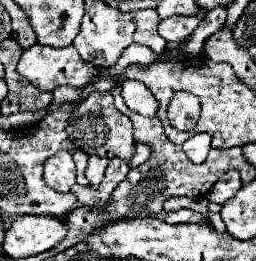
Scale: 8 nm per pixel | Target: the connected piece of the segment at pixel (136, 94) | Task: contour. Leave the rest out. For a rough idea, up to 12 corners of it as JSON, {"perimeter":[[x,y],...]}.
{"perimeter":[[128,80],[124,102],[148,118],[160,104],[144,84]]}

